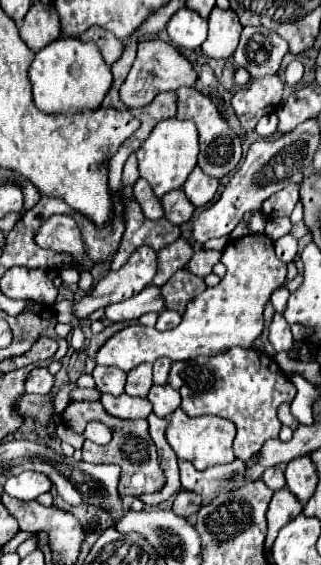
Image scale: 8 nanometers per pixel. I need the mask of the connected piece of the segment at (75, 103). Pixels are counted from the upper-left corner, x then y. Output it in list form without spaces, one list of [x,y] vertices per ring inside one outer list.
[[[60,37],[36,53],[30,69],[32,97],[40,111],[48,115],[84,113],[102,107],[102,99],[112,87],[110,67],[104,63],[94,43],[82,43],[76,37]]]

